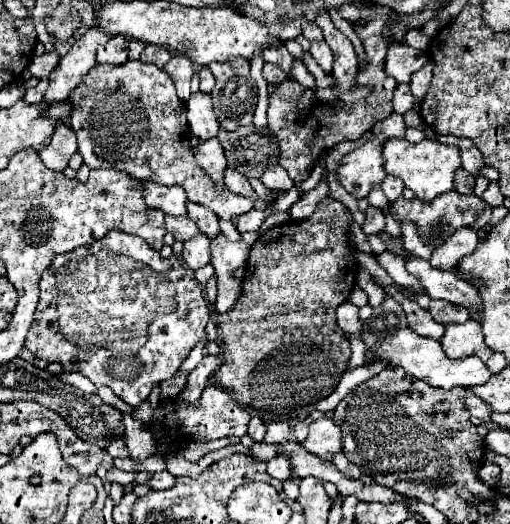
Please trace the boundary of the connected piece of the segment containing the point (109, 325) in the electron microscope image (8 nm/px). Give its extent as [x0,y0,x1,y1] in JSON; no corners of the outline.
[26,231,208,407]

